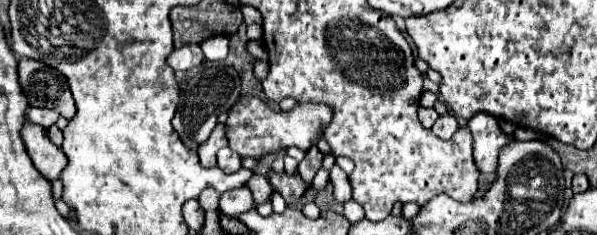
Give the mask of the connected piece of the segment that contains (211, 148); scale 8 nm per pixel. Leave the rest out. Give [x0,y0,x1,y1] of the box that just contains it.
[199,123,227,167]

